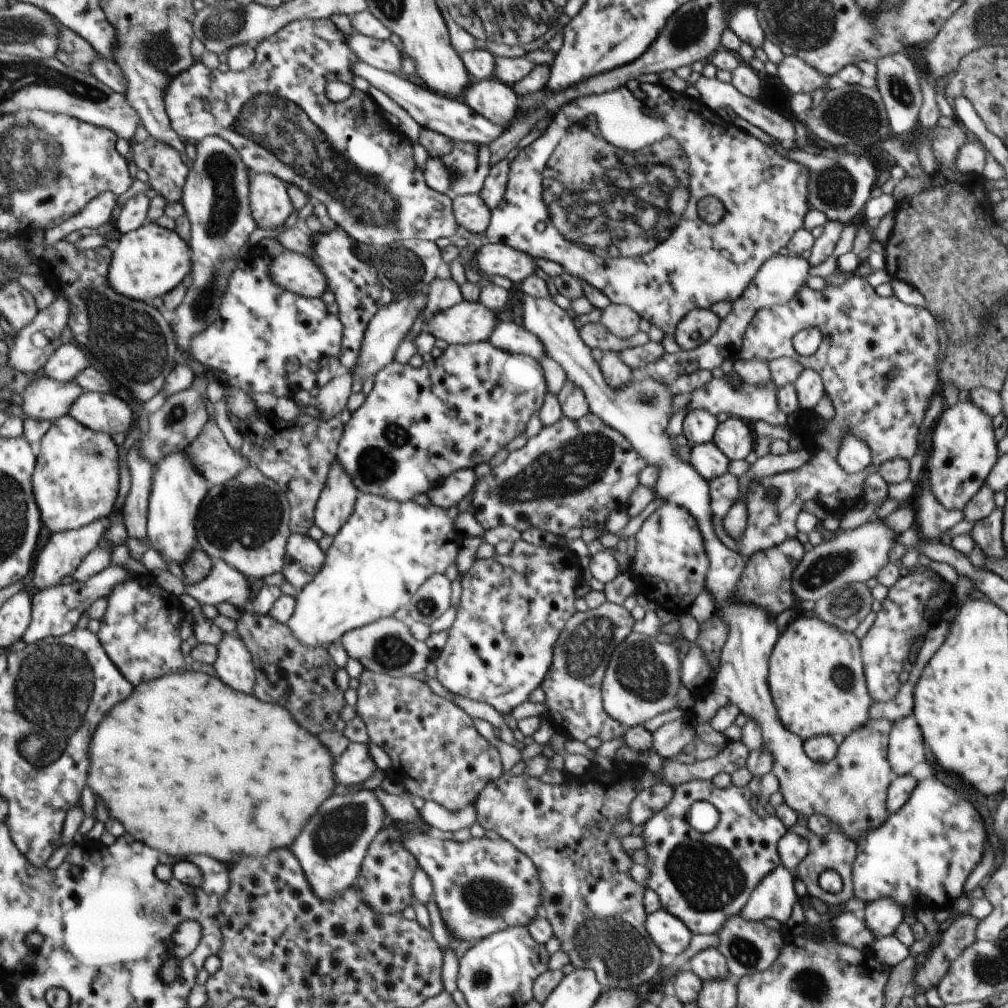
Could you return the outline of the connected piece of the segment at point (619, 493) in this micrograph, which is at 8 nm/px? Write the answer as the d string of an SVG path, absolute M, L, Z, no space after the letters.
M589 413L578 420L562 416L555 424L544 425L536 437L528 439L524 448L509 452L502 464L491 468L486 476L479 478L473 488L470 509L485 530L503 524L522 533L534 527L563 538L572 528L581 530L584 526L605 526L608 512L614 510L614 500L616 508L624 504L624 498L630 494L630 490L634 492L639 485L640 472L646 466L628 440L604 425L595 415Z

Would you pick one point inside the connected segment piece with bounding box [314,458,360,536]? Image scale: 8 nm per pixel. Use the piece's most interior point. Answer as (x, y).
(335, 505)

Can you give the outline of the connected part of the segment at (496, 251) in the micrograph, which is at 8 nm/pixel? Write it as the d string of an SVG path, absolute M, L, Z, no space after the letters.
M488 243L476 250L476 264L482 276L499 274L512 281L516 287L538 267L534 258L528 254L517 252L506 244Z

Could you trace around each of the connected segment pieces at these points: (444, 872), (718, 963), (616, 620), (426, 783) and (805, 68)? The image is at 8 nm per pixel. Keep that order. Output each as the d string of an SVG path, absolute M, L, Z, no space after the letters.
M408 832L402 840L402 846L416 856L419 867L430 879L433 886L433 899L436 901L451 938L456 941L470 941L478 944L494 932L516 925L527 926L536 915L542 913L539 906L541 883L537 878L532 860L522 855L522 852L502 837L488 838L484 835L472 837L460 843L453 839L443 841L433 838L427 833Z
M708 948L690 958L690 969L702 982L726 980L731 977L726 958L717 948Z
M608 601L604 602L602 606L594 608L594 610L576 611L574 616L566 622L564 630L554 644L554 658L548 674L542 681L541 688L544 690L546 698L545 706L550 710L550 716L552 716L554 724L562 730L562 733L566 732L568 738L576 738L576 740L584 743L588 738L596 737L604 743L623 738L624 734L628 732L626 726L606 714L603 707L601 684L604 680L606 668L608 668L609 656L612 656L614 649L620 642L624 642L624 639L630 636L634 623L635 620L631 611L626 610L624 605L618 606Z
M364 669L359 678L357 694L355 709L366 725L370 742L382 747L390 756L392 765L389 768L396 772L396 782L413 797L420 796L458 812L460 808L475 802L482 789L503 773L500 753L476 731L473 718L456 703L438 696L426 681L412 676L396 678Z
M786 55L777 65L777 77L792 93L810 93L828 84L830 77L811 68L798 56Z

